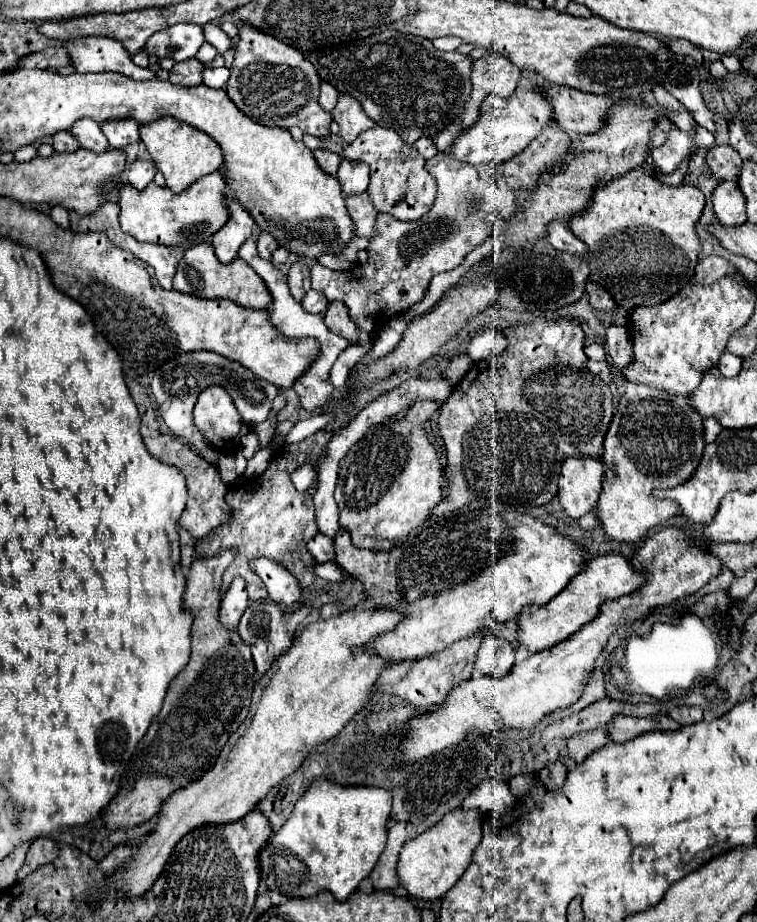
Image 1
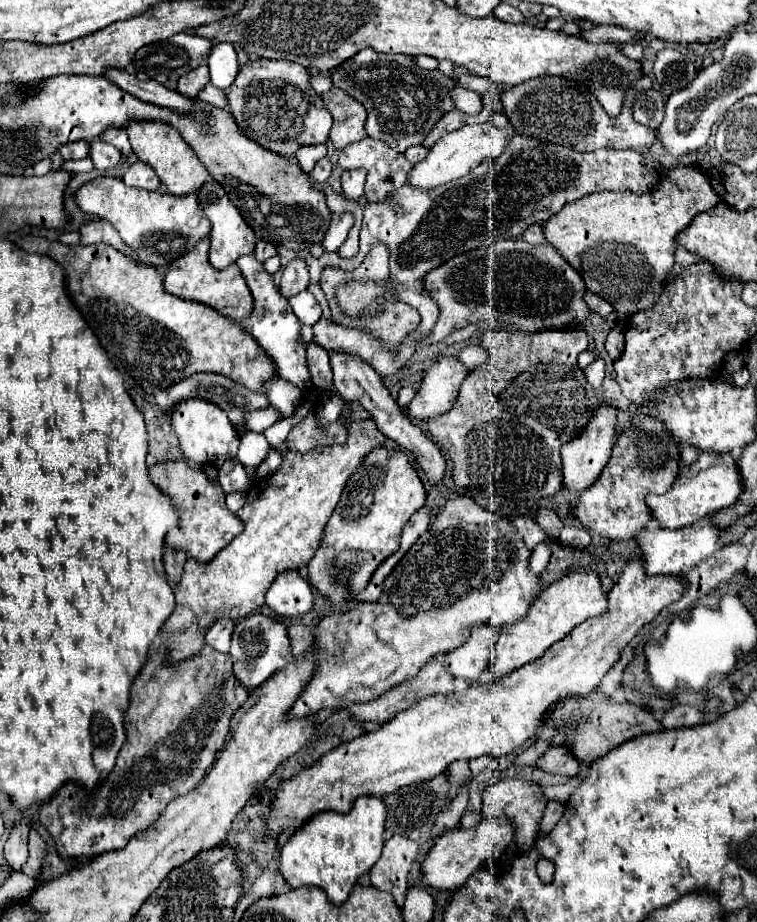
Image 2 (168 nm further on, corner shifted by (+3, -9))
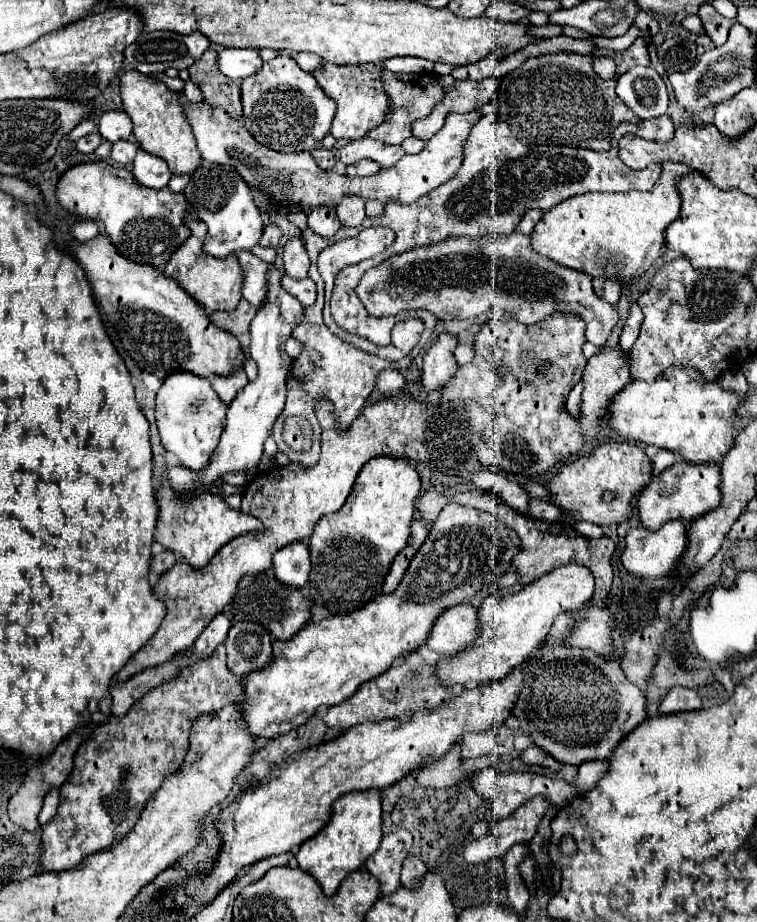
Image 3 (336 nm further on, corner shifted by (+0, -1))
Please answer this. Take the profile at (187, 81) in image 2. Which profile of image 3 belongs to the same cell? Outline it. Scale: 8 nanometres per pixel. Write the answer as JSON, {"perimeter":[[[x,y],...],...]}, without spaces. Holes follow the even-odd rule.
{"perimeter":[[[207,50],[193,68],[189,68],[191,82],[203,90],[203,98],[215,106],[221,106],[233,118],[241,120],[241,92],[237,82],[223,76],[217,70],[217,52]]]}

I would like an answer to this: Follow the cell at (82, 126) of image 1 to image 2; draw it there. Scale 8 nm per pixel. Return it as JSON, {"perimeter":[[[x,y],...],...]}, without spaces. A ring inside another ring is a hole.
{"perimeter":[[[94,140],[90,144],[90,158],[94,162],[94,168],[108,170],[108,168],[114,168],[122,160],[122,154],[112,144]]]}

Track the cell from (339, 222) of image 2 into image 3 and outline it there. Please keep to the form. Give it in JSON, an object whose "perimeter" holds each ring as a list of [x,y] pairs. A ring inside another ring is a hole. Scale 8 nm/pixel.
{"perimeter":[[[315,208],[309,214],[307,224],[315,234],[319,234],[323,238],[333,238],[335,232],[341,228],[341,222],[335,214],[335,208]]]}

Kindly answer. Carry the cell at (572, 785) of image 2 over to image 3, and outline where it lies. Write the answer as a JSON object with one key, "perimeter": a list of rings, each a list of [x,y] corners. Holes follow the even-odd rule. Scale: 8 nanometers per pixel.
{"perimeter":[[[605,760],[601,762],[587,762],[587,764],[581,764],[579,766],[579,772],[575,776],[575,780],[571,782],[579,794],[585,794],[589,790],[593,790],[597,786],[597,780],[603,776],[603,772],[607,770],[607,764]]]}

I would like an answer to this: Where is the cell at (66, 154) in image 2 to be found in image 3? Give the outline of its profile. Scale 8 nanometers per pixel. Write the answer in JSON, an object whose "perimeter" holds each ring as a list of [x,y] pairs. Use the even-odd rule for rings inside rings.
{"perimeter":[[[93,130],[91,134],[79,138],[79,140],[75,142],[75,148],[77,148],[79,152],[83,152],[83,154],[91,154],[99,144],[101,144],[101,134],[99,134],[97,130]]]}

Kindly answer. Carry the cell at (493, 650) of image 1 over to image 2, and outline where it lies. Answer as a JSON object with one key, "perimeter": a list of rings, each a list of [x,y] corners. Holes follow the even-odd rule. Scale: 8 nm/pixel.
{"perimeter":[[[478,624],[470,630],[470,636],[462,646],[454,648],[452,652],[446,652],[444,666],[456,678],[476,680],[486,670],[486,664],[490,664],[494,644],[496,630],[488,624]]]}

